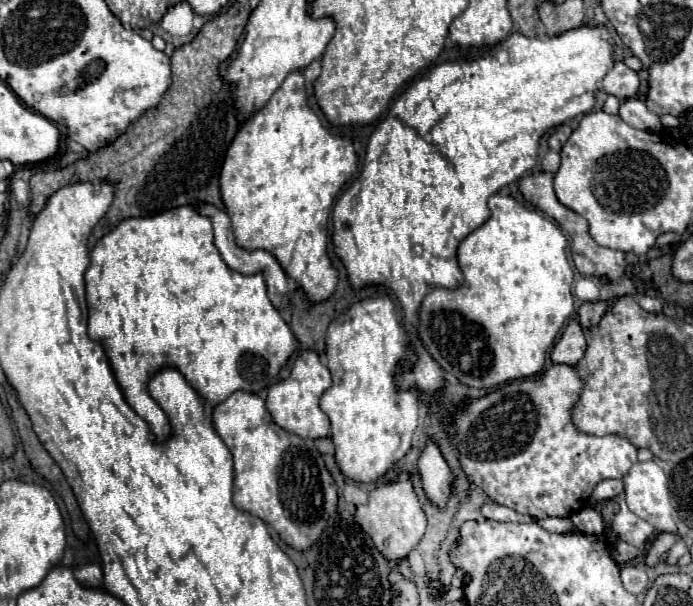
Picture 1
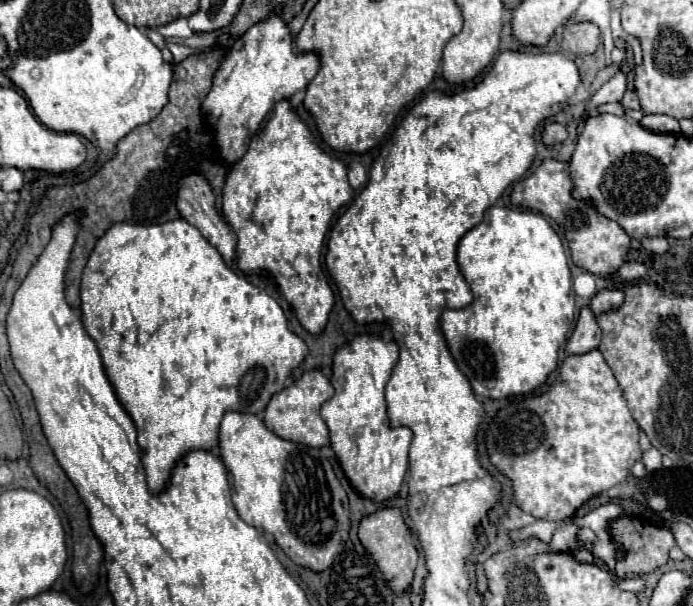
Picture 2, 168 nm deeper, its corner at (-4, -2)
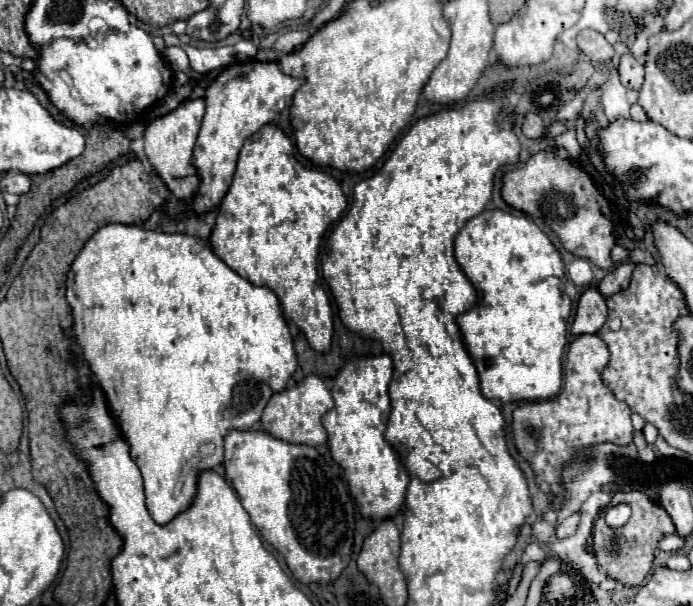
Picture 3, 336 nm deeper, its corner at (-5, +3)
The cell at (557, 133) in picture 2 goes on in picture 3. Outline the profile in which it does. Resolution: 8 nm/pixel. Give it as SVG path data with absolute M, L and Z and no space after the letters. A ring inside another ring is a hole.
M529 112L529 114L525 114L521 130L523 130L523 134L527 138L541 138L543 132L545 132L545 124L543 124L543 120L535 112Z

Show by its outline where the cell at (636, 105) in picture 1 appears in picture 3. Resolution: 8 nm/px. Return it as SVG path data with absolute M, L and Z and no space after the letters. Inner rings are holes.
M625 52L625 54L621 56L619 76L621 76L623 86L639 90L641 84L643 84L643 64L641 64L639 60L635 60L635 56L633 56L631 52Z

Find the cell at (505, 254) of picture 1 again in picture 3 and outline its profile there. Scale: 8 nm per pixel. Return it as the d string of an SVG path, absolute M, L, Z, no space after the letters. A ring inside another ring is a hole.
M485 210L479 216L471 218L463 230L457 234L455 238L455 258L461 266L461 270L467 274L467 278L471 280L471 284L477 290L477 306L471 308L469 312L465 312L463 316L457 318L457 324L463 332L465 338L465 346L473 358L473 364L479 372L479 380L481 380L481 392L485 398L489 400L499 400L499 402L535 402L535 400L547 400L551 396L555 396L561 388L561 380L563 380L563 366L561 366L561 356L567 344L567 318L571 314L571 300L569 296L563 292L561 284L565 278L565 266L561 262L561 256L557 252L557 248L551 244L551 240L535 226L533 220L529 220L527 216L515 216L511 212L503 212L503 210Z

